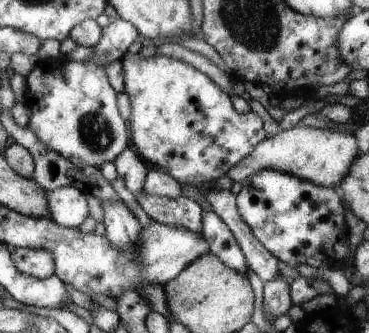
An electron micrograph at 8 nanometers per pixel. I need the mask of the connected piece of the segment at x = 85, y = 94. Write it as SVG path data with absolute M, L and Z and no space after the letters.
M118 18L103 27L103 37L94 47L94 56L86 62L66 58L39 60L32 72L25 76L26 102L30 108L28 128L43 142L50 151L56 151L78 167L93 166L100 168L104 162L114 162L126 150L130 142L130 132L124 122L122 112L116 106L116 92L108 84L106 66L116 60L121 61L128 48L138 40L140 33L134 24Z

